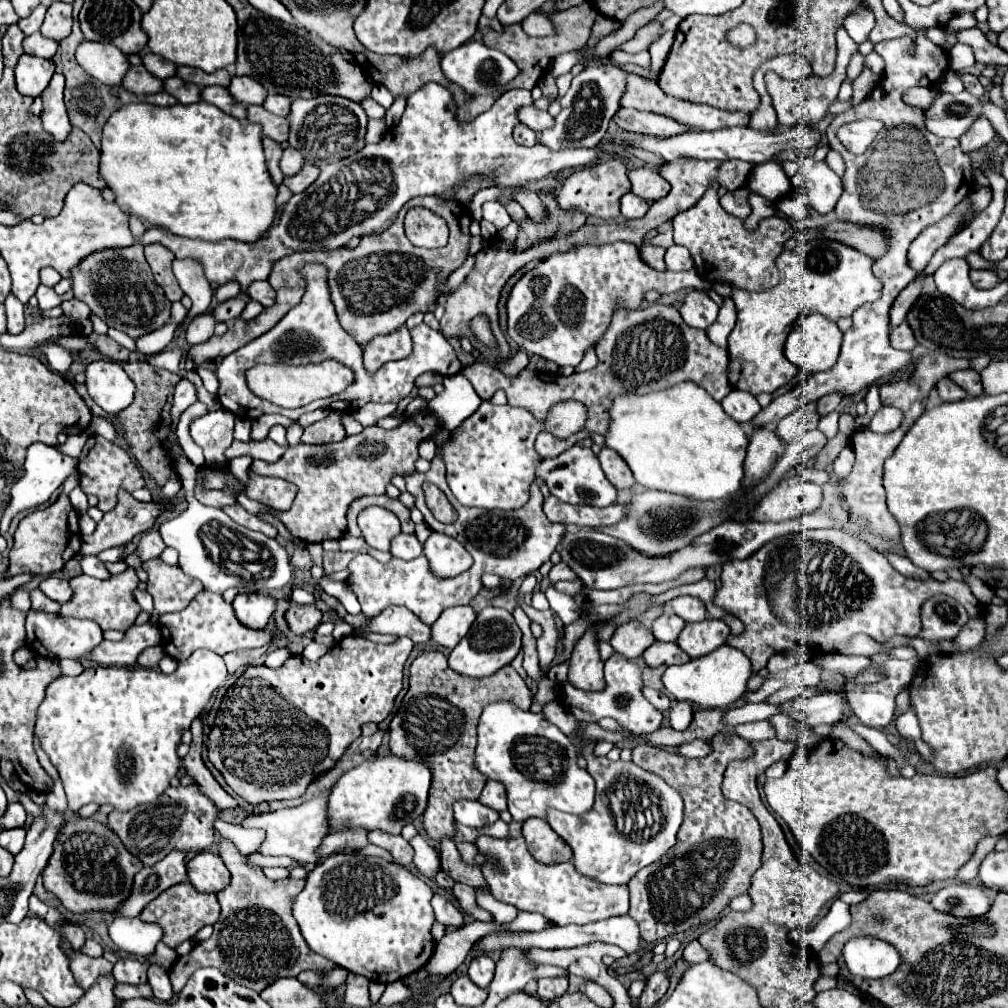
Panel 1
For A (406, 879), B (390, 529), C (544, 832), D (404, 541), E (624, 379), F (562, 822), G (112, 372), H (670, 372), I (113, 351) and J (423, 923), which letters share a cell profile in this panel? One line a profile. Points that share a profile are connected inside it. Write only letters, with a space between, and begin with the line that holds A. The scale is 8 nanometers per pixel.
A J
B
C
D
E H
F
G
I

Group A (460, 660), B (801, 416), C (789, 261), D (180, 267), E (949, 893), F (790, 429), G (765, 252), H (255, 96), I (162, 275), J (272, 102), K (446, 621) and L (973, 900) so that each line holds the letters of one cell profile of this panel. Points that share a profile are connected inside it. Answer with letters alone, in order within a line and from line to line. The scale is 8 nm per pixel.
A
B F
C
D
E L
G
H
I
J
K

